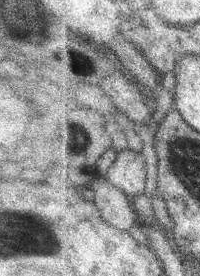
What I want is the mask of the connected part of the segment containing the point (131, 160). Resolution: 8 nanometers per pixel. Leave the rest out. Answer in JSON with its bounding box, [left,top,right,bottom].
[106,149,149,197]

